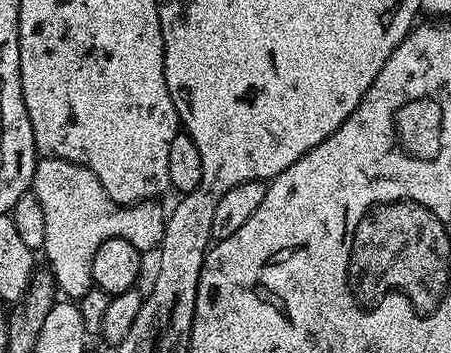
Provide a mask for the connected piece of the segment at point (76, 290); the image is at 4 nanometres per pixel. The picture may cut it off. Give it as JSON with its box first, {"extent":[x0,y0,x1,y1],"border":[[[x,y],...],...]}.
{"extent":[32,156,166,299],"border":[[[49,156],[39,157],[34,169],[32,193],[40,202],[44,212],[45,235],[42,250],[46,254],[45,265],[53,274],[59,291],[67,299],[83,298],[92,288],[92,260],[96,260],[96,248],[104,244],[104,240],[119,238],[128,240],[139,252],[157,251],[162,245],[162,233],[166,227],[166,214],[157,205],[157,201],[140,202],[136,206],[118,206],[104,192],[100,180],[88,168],[72,164],[68,160],[60,160]]]}

